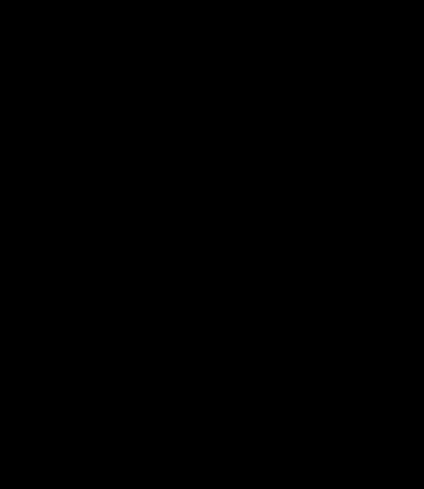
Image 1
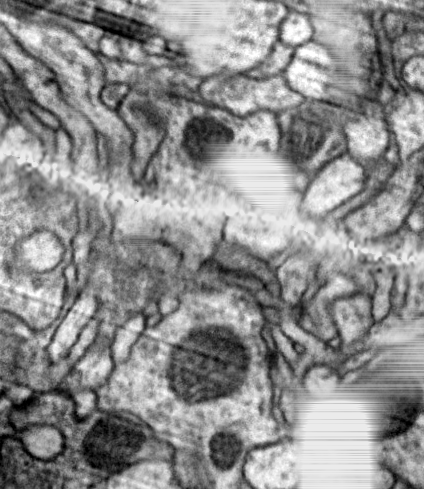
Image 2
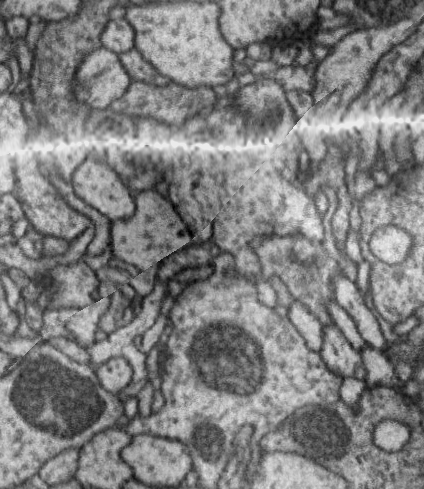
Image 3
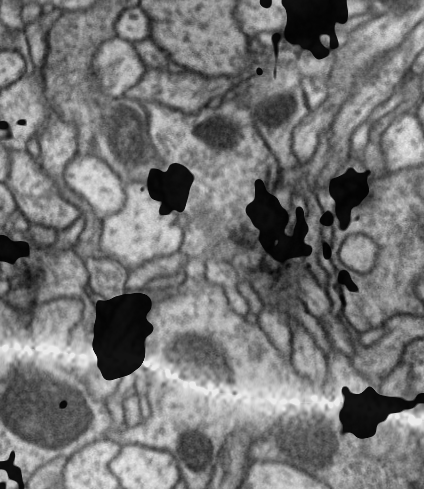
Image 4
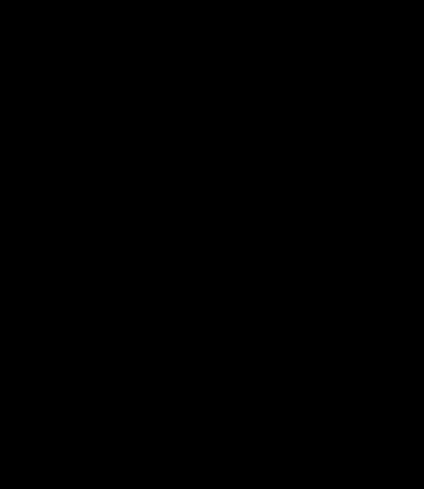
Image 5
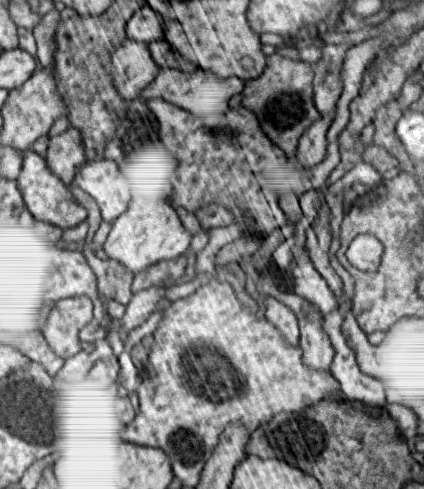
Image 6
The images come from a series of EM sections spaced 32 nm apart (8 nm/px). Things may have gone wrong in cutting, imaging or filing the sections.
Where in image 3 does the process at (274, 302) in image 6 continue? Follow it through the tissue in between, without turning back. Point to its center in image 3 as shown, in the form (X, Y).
(306, 321)

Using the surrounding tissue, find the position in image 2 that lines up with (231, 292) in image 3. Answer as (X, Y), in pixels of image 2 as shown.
(203, 299)

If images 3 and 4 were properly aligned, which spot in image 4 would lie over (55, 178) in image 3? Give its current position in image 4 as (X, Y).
(46, 170)

